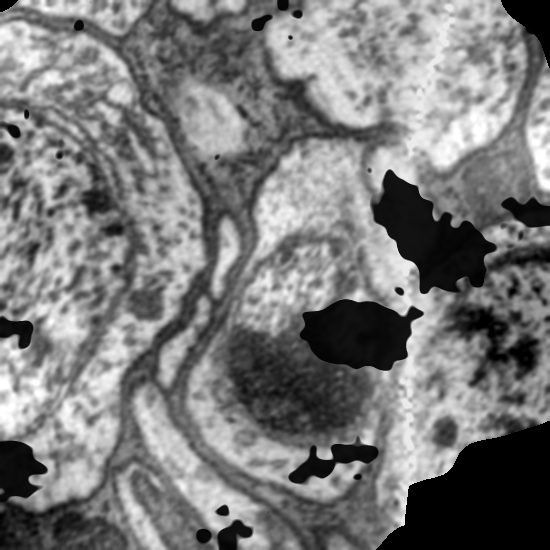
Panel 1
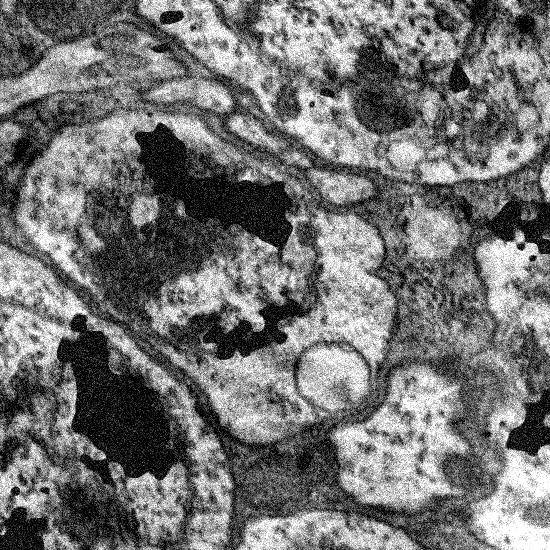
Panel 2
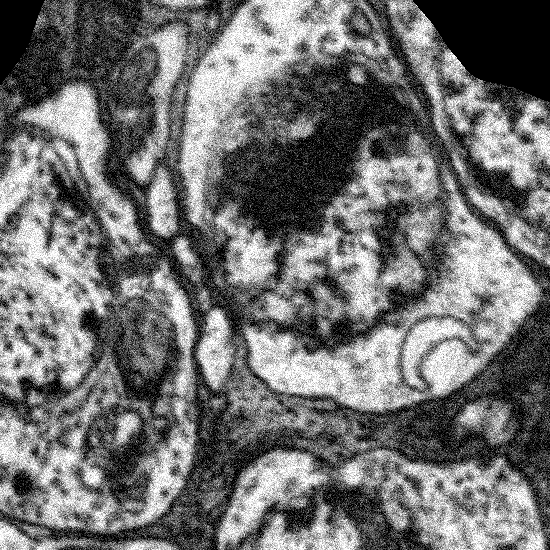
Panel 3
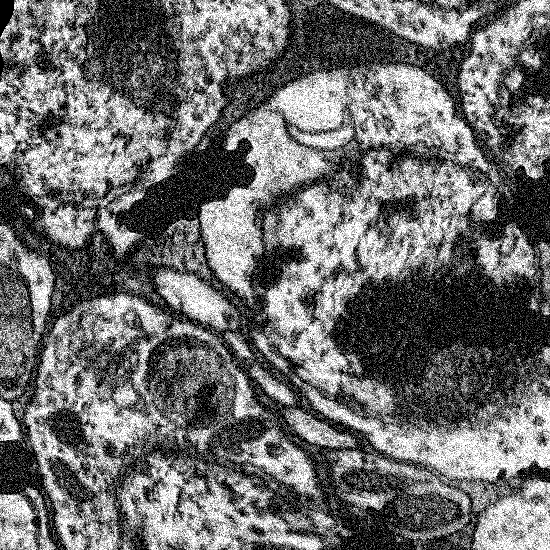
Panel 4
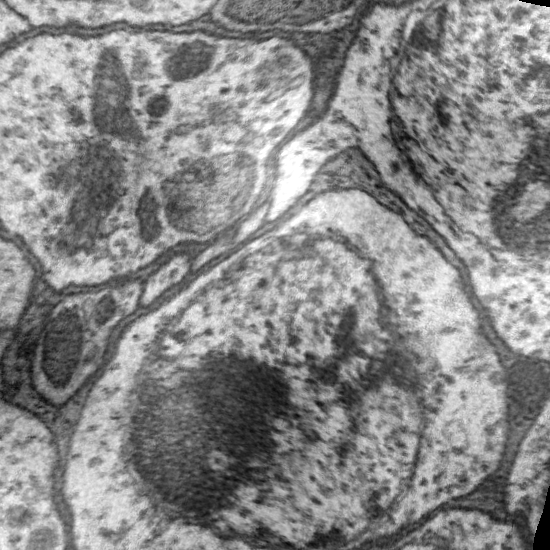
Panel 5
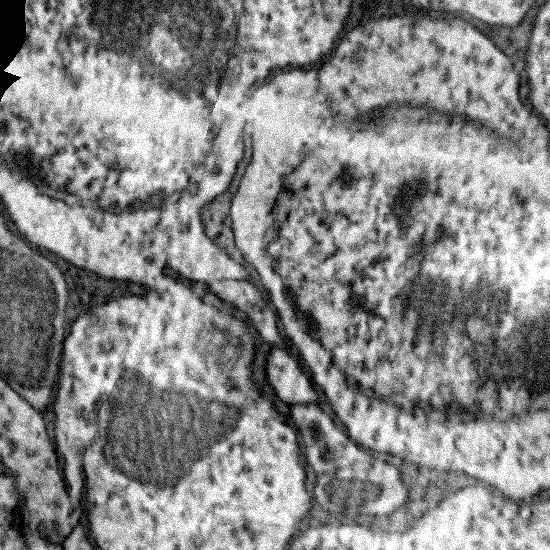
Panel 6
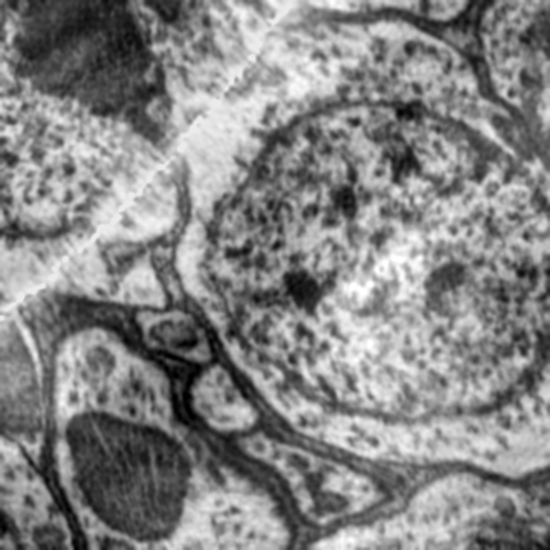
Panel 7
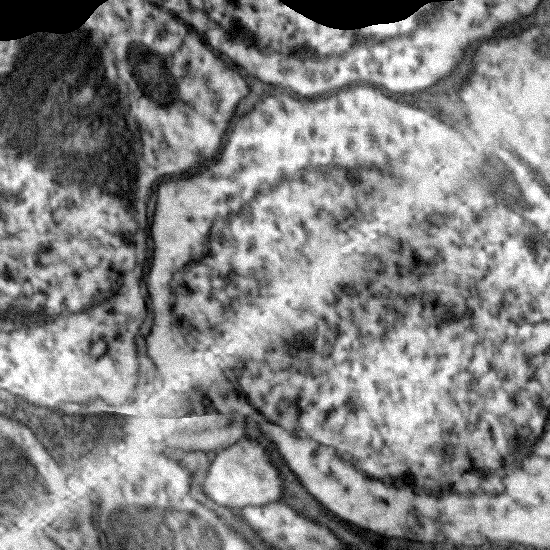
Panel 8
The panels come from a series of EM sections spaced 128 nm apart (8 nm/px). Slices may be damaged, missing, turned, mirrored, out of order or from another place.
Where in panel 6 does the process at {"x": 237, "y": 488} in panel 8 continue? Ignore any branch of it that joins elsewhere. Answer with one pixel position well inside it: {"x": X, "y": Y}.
{"x": 283, "y": 375}

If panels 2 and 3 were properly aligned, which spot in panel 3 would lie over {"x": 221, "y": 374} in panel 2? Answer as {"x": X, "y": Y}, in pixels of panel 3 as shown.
{"x": 450, "y": 242}

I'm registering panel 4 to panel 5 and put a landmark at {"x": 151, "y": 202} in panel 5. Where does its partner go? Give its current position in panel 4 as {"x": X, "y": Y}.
{"x": 192, "y": 445}

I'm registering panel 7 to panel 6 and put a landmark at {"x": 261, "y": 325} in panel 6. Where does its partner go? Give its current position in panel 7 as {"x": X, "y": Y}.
{"x": 210, "y": 347}

